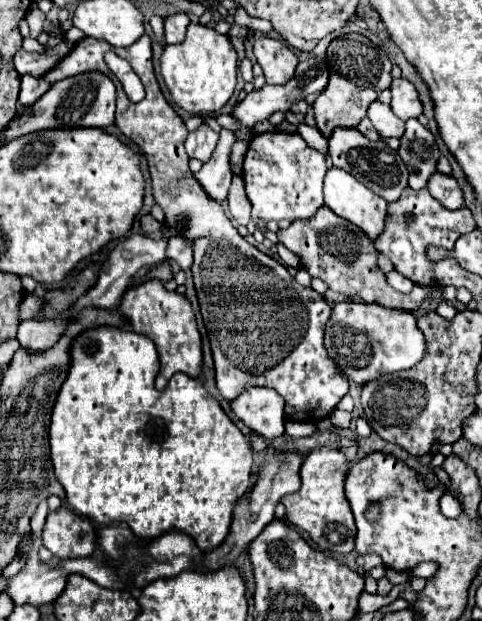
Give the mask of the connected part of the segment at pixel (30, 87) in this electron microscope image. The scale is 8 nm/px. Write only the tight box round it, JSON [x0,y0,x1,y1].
[19,76,49,106]

